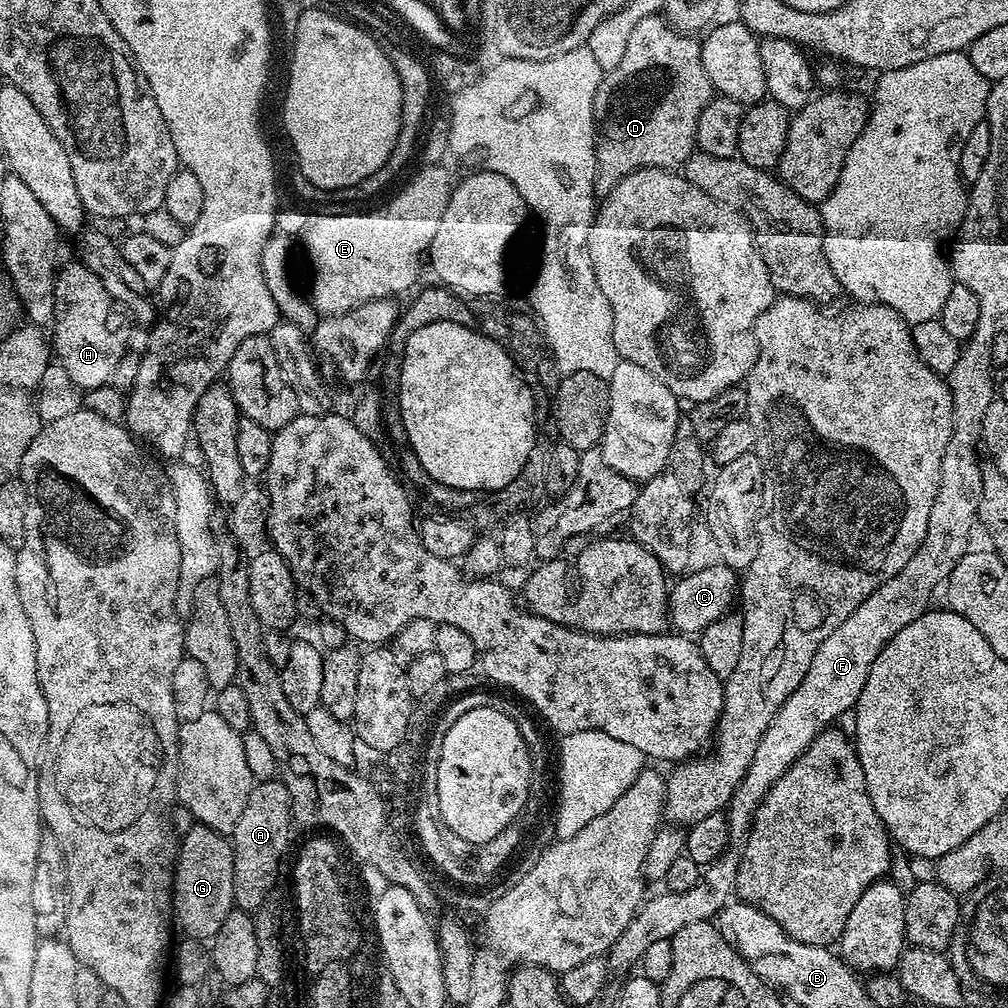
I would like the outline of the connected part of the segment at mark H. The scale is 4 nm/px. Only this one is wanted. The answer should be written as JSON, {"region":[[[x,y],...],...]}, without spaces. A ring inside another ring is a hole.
{"region":[[[73,262],[56,272],[56,315],[50,332],[56,335],[54,356],[78,387],[89,390],[111,385],[118,360],[129,351],[129,313],[125,312],[108,287],[85,264]]]}

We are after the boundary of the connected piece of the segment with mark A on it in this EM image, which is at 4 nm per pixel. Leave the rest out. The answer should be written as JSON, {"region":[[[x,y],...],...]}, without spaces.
{"region":[[[283,779],[261,780],[246,798],[246,810],[232,827],[230,839],[234,854],[234,904],[241,912],[255,913],[273,895],[276,879],[280,876],[280,863],[288,848],[288,835],[292,832],[294,817],[292,799]]]}

